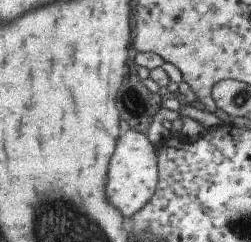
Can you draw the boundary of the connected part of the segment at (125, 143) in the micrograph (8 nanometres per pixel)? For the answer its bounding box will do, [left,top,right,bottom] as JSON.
[105,129,157,219]

